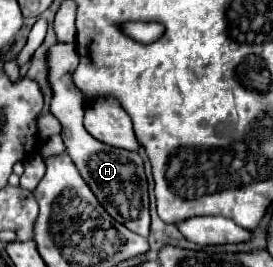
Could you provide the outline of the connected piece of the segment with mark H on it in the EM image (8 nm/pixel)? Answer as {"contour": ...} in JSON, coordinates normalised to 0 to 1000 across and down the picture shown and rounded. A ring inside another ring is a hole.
{"contour":[[[201,161],[176,191],[176,296],[194,326],[194,363],[183,386],[183,419],[216,446],[231,491],[223,513],[245,551],[245,581],[275,603],[289,648],[348,715],[363,760],[414,805],[421,828],[451,835],[487,873],[538,888],[546,880],[546,738],[538,738],[538,670],[524,640],[524,596],[509,573],[399,551],[348,513],[333,513],[304,476],[311,397],[297,341],[267,311],[267,266],[282,255],[293,206],[260,161]]]}

